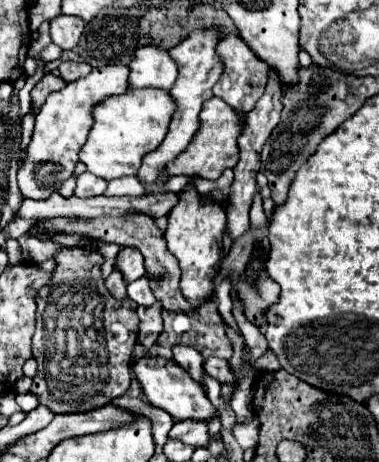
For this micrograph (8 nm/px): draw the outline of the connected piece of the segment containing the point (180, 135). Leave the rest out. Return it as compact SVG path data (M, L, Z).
M219 22L213 24L213 28L209 30L195 30L191 32L183 42L179 42L175 48L169 50L171 58L177 62L179 66L179 76L171 88L171 96L175 98L177 102L177 110L173 114L173 120L169 124L169 132L163 140L163 144L155 150L155 152L149 152L145 158L143 158L143 164L139 168L139 178L145 182L145 184L153 184L157 178L159 178L159 172L163 170L163 166L177 158L185 146L189 146L191 138L195 136L197 128L199 128L199 112L201 112L201 106L205 100L213 98L213 92L211 88L215 86L215 82L219 80L221 72L223 72L223 62L219 60L217 56L217 44L221 42L221 34L219 34Z

